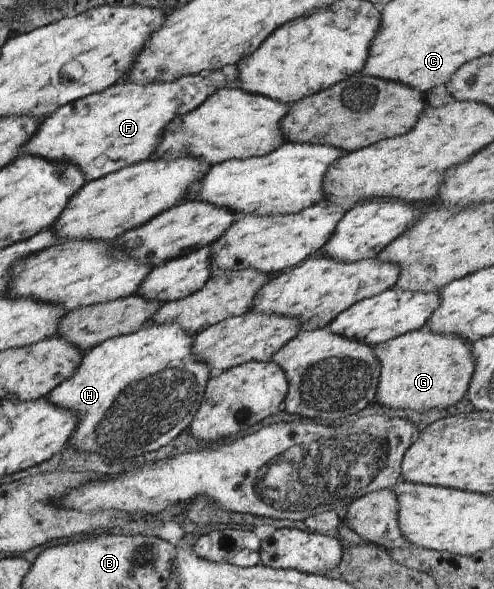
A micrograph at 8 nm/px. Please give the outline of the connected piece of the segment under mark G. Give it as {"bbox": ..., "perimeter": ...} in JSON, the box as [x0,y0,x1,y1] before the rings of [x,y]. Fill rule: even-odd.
{"bbox":[372,325,474,412],"perimeter":[[[423,325],[419,330],[406,332],[372,347],[379,361],[380,373],[375,400],[385,408],[425,412],[435,408],[449,408],[459,402],[471,378],[474,362],[470,342],[453,335],[436,335]]]}

